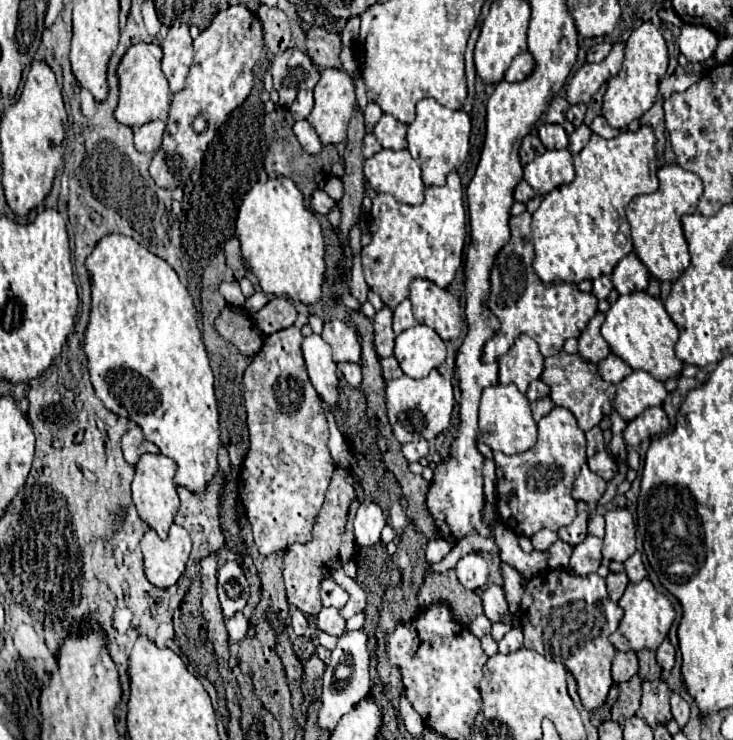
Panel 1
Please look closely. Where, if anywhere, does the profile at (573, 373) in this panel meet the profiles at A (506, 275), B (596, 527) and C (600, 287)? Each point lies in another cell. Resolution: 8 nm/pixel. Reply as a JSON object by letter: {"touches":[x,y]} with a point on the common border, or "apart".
{"A":{"touches":[554,353]},"B":"apart","C":"apart"}

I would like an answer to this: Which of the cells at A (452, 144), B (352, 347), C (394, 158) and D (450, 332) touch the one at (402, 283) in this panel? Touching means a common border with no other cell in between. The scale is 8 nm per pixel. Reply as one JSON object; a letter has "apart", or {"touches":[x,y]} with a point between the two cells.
{"A":{"touches":[444,183]},"B":"apart","C":{"touches":[404,203]},"D":{"touches":[429,281]}}

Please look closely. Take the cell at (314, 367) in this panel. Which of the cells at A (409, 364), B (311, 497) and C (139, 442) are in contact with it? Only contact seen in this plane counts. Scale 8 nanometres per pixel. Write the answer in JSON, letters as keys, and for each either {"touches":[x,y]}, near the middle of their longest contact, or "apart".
{"A":"apart","B":{"touches":[306,368]},"C":"apart"}

